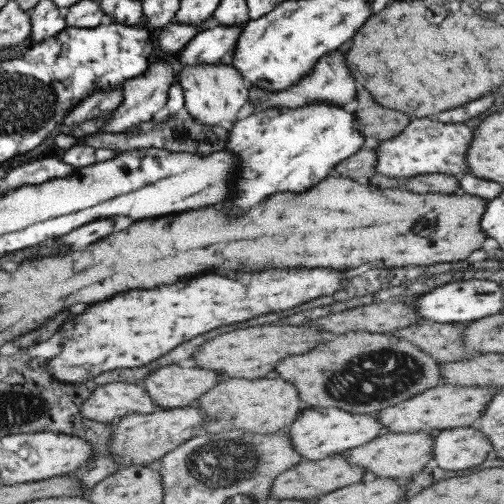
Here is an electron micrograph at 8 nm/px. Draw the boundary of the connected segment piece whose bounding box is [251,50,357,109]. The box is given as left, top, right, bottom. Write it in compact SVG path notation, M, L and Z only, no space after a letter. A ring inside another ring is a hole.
M332 50L323 56L320 56L315 62L315 66L311 69L311 72L307 75L303 75L301 80L297 80L295 84L291 84L286 90L272 91L273 97L271 99L265 99L263 102L251 103L256 107L289 107L295 108L303 106L311 101L325 101L325 103L331 103L333 105L339 105L342 107L345 103L349 102L356 96L357 86L355 79L345 63L345 55L337 50Z

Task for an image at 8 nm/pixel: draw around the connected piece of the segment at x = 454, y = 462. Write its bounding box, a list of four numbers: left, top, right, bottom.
[433,426,491,470]

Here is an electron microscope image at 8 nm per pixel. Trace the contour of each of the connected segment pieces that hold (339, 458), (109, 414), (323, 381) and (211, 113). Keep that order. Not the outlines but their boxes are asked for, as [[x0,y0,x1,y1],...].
[[269,453,368,500],[79,382,157,423],[273,332,437,414],[178,64,248,127]]

